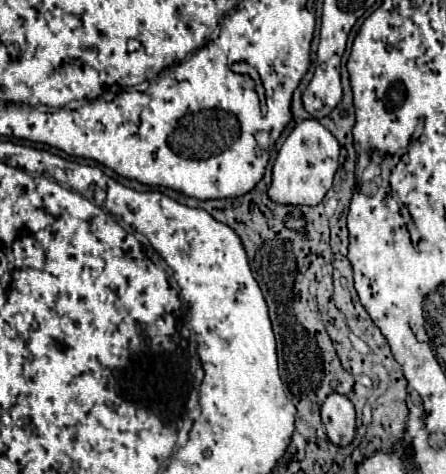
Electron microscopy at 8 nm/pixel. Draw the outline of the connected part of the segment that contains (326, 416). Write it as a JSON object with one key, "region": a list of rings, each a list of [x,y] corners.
{"region":[[[331,393],[321,407],[321,419],[333,445],[345,447],[355,439],[355,407],[347,397]]]}

